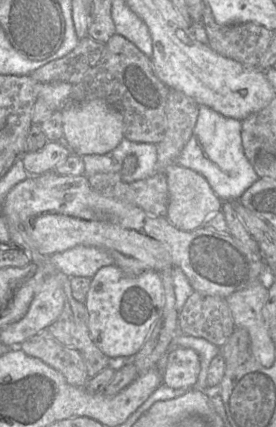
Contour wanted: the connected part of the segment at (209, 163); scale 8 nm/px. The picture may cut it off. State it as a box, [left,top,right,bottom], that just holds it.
[176,106,259,200]

